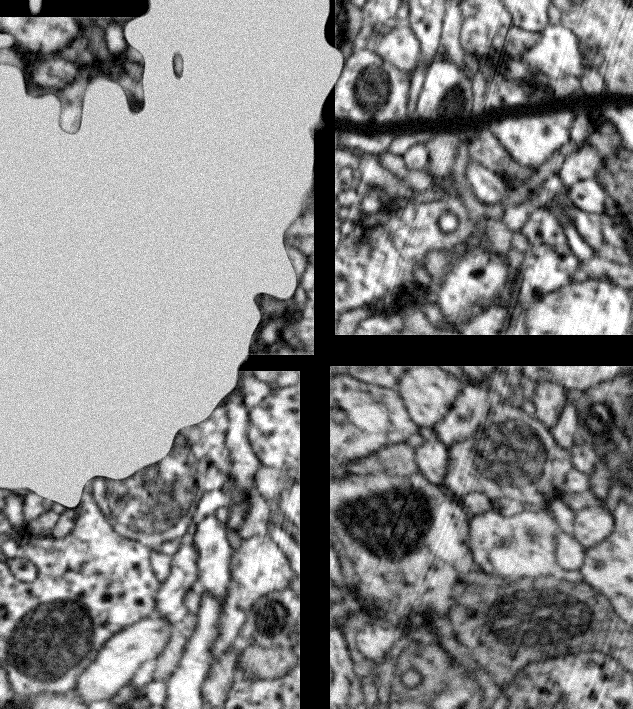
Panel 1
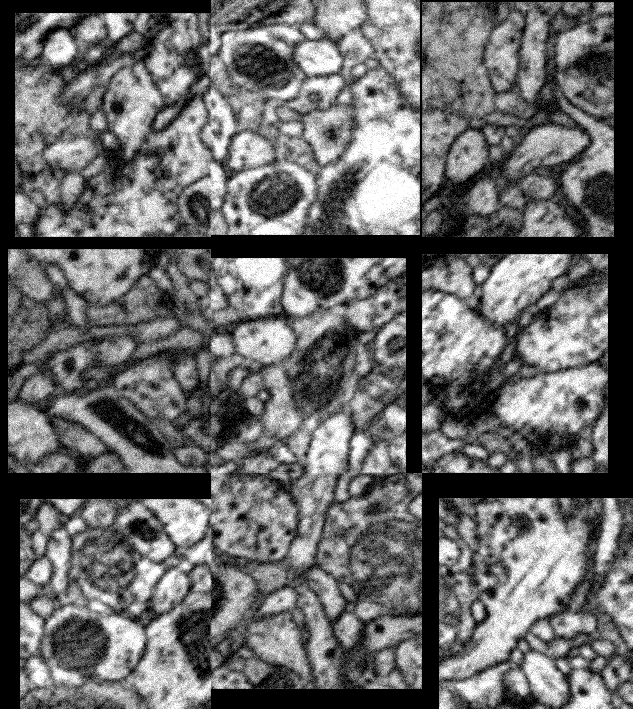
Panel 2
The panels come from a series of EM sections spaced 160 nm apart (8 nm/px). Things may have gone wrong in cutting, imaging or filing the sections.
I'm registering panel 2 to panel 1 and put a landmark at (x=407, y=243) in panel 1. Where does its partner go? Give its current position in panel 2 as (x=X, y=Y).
(x=200, y=386)

